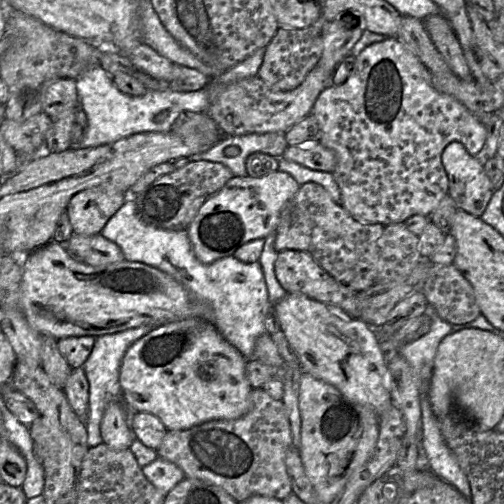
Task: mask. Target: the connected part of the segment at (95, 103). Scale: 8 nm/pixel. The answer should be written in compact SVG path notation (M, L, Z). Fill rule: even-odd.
M96 65L85 71L76 79L77 93L79 96L79 107L85 111L88 118L88 125L84 129L82 140L77 145L71 145L72 149L90 148L104 144L113 143L121 138L141 132L169 132L178 116L184 111L206 112L210 105L208 99L208 89L198 91L173 91L169 87L157 90L148 90L141 96L132 96L121 92L112 80L112 76L100 65ZM162 112L168 114L163 121L156 121L155 117Z

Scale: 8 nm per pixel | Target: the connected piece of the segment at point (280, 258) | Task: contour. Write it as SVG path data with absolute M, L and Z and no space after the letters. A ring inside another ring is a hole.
M296 250L278 252L274 272L280 285L287 293L303 294L321 303L336 306L349 316L360 319L361 312L358 295L360 291L354 291L337 282L308 253Z

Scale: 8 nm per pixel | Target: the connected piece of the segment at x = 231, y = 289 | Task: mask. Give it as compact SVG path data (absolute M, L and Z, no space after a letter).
M134 196L129 197L109 219L100 234L114 242L126 260L141 262L169 274L197 300L209 305L213 323L245 358L254 359L256 339L266 333L265 316L272 311L261 264L243 263L233 256L211 264L201 263L194 255L187 230L164 230L144 223L137 215Z

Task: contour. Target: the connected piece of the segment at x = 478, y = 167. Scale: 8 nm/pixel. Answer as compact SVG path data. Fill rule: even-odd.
M452 142L444 149L441 161L448 176L448 195L454 200L457 209L480 217L494 192L481 161L470 155L465 147L458 142Z

